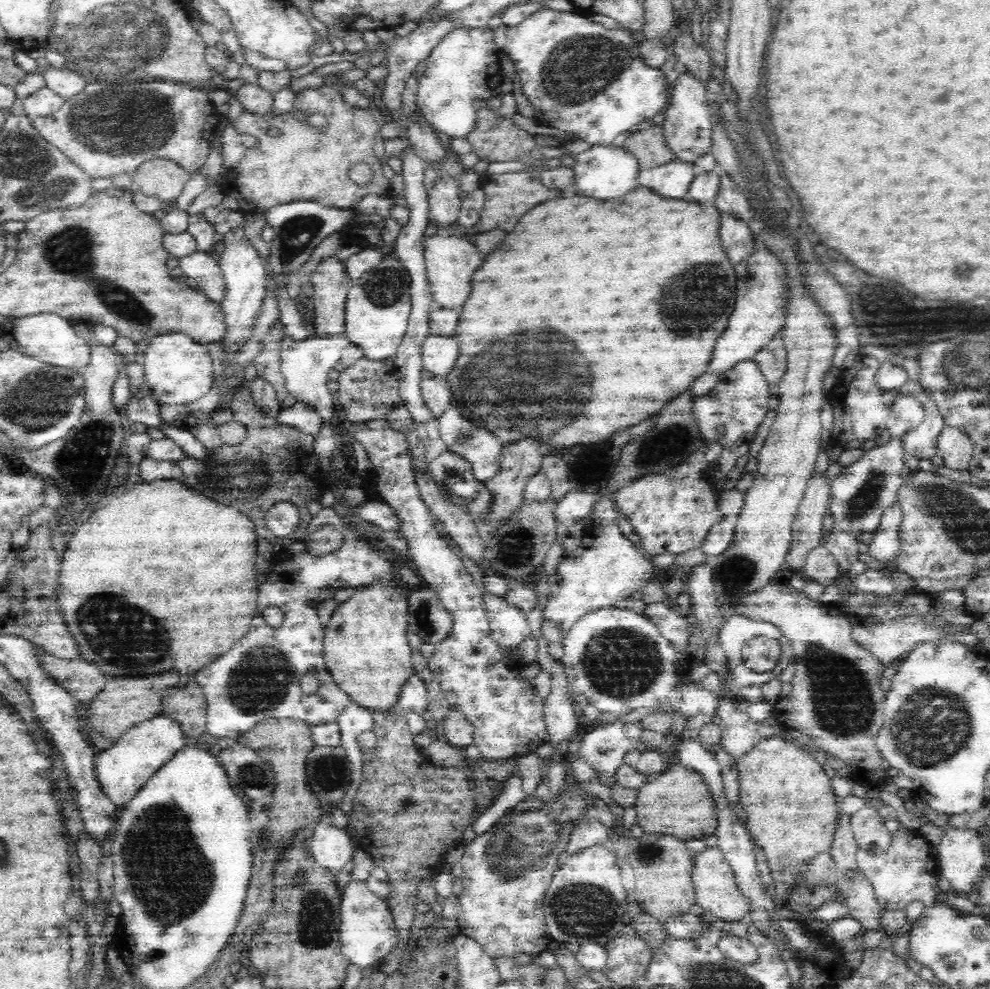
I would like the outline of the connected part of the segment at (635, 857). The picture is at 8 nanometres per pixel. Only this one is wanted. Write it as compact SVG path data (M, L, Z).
M645 832L639 838L619 837L613 834L609 837L608 845L617 858L630 866L636 883L632 896L646 914L664 924L666 918L670 916L680 916L690 912L692 904L695 903L691 875L693 852L686 847L685 841L672 835Z

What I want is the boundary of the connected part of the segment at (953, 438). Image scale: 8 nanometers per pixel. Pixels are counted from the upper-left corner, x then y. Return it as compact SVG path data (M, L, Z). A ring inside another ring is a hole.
M945 425L937 438L937 455L942 457L946 468L968 471L973 457L972 441L963 430Z

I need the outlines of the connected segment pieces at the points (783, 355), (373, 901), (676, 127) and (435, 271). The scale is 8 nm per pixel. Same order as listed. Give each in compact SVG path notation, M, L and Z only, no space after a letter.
M778 332L768 344L764 344L752 360L759 366L768 384L777 384L787 369L787 351L781 332Z
M350 880L350 882L341 889L341 907L340 907L340 930L339 941L340 950L342 954L349 960L354 966L360 966L364 973L370 973L376 971L378 963L386 956L390 954L390 950L394 948L397 943L396 936L398 936L391 910L389 909L387 899L376 896L369 889L366 882Z
M680 68L676 82L670 88L670 97L668 106L665 108L665 119L662 124L664 137L666 137L668 147L672 150L674 159L695 164L699 156L710 154L711 116L707 95L705 84L694 77L692 73L688 73Z
M458 221L452 226L430 226L424 240L424 257L432 298L441 309L462 310L472 291L472 278L485 258L472 241L474 232L471 228L463 227Z

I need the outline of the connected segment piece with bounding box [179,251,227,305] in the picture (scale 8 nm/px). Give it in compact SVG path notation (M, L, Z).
M194 252L179 260L183 280L192 280L197 292L204 292L206 297L215 304L224 302L227 290L225 279L219 263L208 253Z

